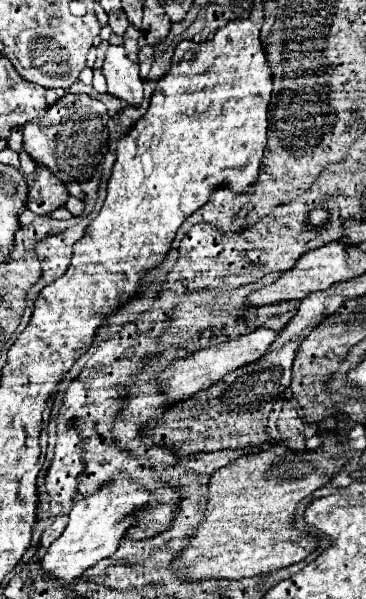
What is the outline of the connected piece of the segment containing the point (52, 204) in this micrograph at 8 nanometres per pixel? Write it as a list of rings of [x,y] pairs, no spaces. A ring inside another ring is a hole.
[[[40,165],[36,169],[38,179],[28,179],[28,209],[36,215],[50,215],[54,209],[66,205],[70,193],[58,177],[52,177],[52,173],[48,173],[48,169],[40,169]]]

